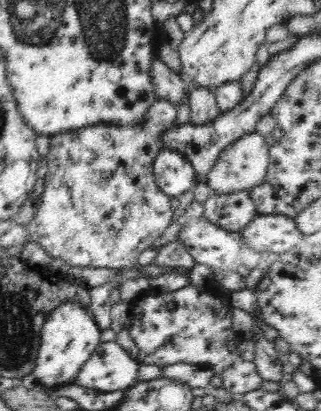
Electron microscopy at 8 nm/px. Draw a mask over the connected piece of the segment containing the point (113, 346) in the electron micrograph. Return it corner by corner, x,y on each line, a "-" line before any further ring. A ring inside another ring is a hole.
111,336
106,337
95,348
93,355
82,365
76,377
76,383
85,388
102,392
128,389
137,383
141,361
123,349

